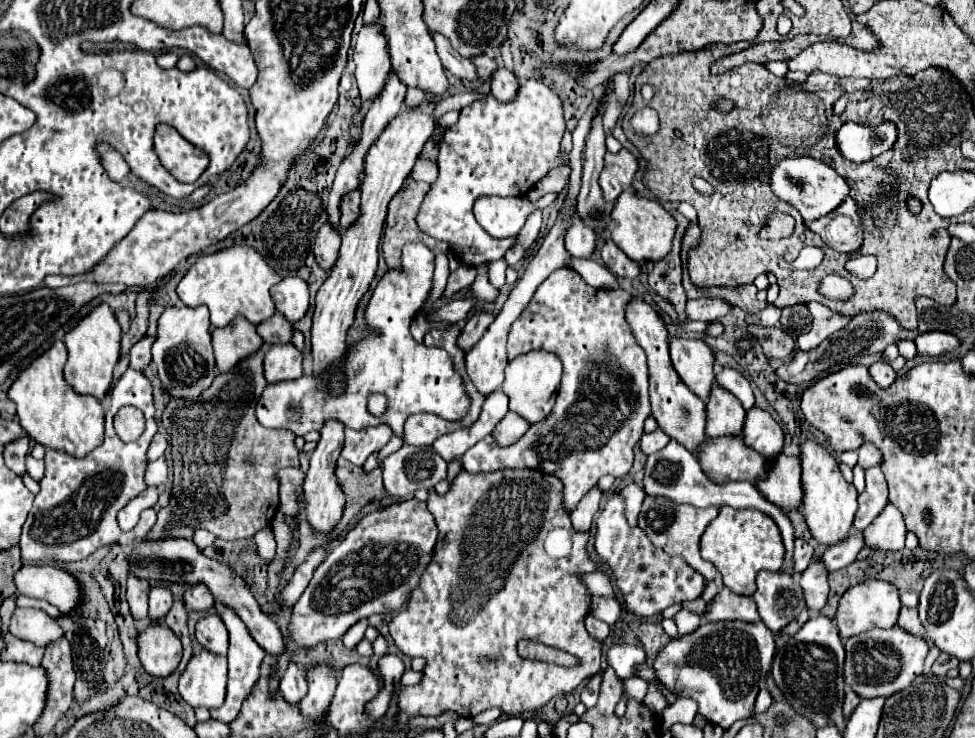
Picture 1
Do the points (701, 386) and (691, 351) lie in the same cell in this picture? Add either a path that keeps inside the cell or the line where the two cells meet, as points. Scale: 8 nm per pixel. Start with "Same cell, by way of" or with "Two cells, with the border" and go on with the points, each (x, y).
Same cell, by way of (705, 374)

